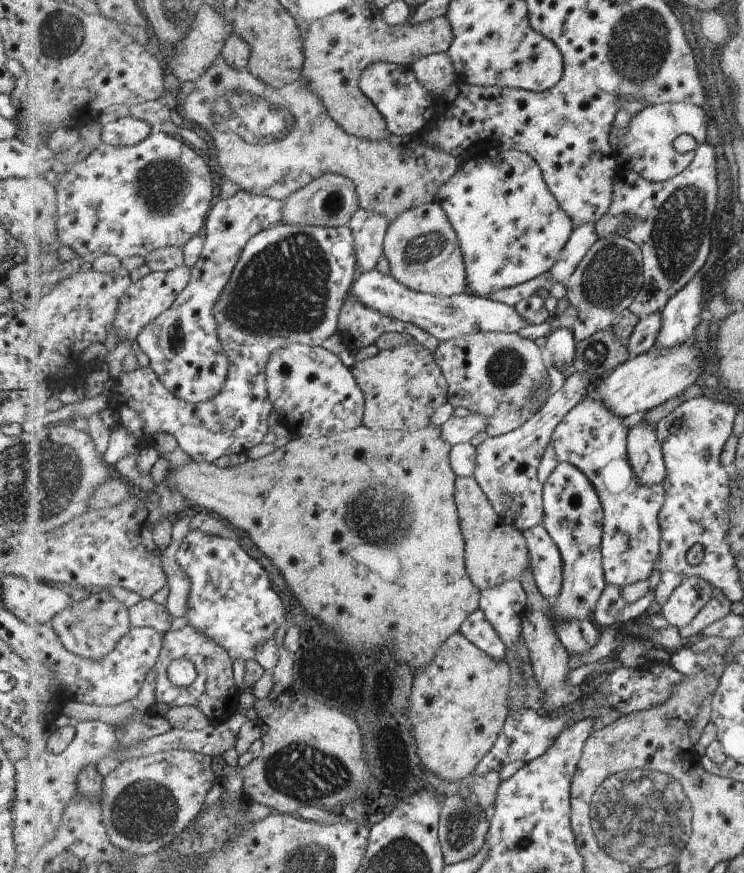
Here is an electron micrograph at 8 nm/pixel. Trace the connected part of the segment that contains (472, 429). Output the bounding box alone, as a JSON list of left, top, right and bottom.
[441,413,488,446]

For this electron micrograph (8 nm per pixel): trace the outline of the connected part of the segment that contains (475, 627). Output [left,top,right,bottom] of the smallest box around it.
[460,609,506,660]

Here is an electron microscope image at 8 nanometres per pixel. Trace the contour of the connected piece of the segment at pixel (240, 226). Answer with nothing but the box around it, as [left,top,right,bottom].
[136,189,285,404]

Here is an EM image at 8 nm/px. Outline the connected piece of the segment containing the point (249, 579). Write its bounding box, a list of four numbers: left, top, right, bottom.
[177,530,287,659]

